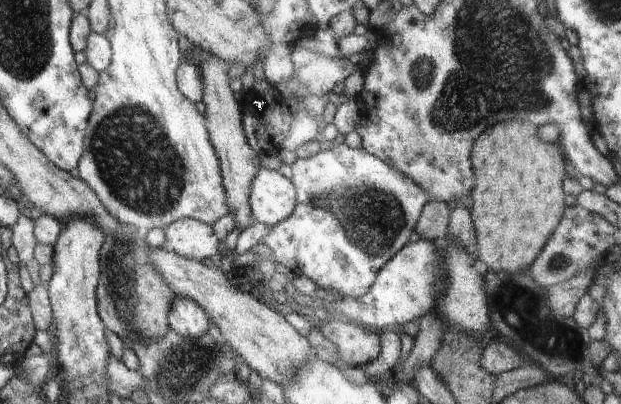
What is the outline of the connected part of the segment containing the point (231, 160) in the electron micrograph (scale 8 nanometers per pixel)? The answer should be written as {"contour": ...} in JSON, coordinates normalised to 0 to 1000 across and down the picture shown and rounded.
{"contour":[[[338,136],[338,141],[325,156],[320,171],[327,196],[327,255],[332,262],[332,277],[329,282],[330,309],[338,339],[338,351],[343,356],[348,386],[351,389],[354,403],[369,527],[377,537],[382,562],[390,572],[409,547],[404,537],[406,527],[401,507],[401,480],[406,443],[412,436],[412,428],[420,416],[420,408],[415,376],[409,376],[406,371],[406,364],[403,364],[398,342],[395,339],[395,327],[391,324],[388,304],[385,248],[375,235],[377,228],[372,220],[374,203],[370,203],[370,196],[367,193],[367,171],[364,171],[364,166],[366,158],[357,153],[353,144]]]}

